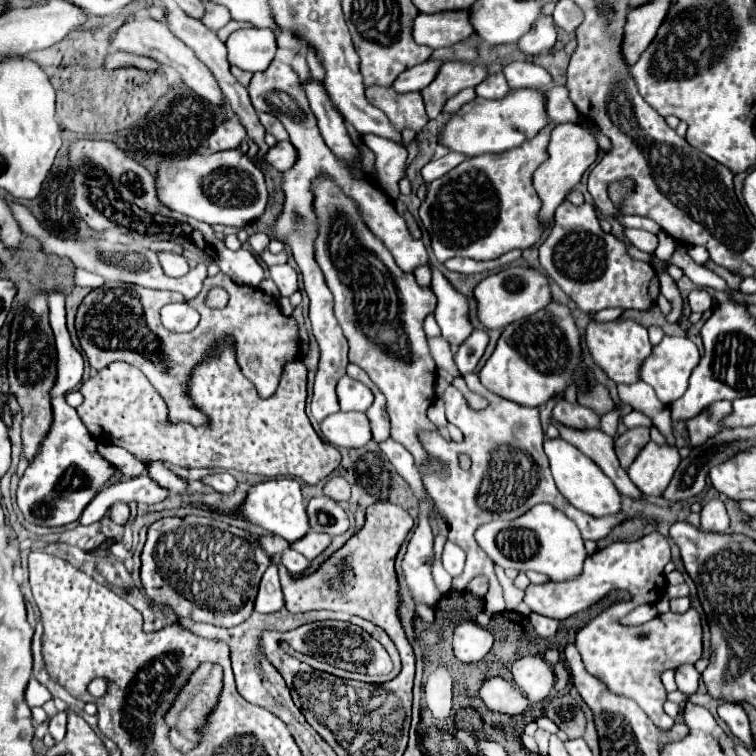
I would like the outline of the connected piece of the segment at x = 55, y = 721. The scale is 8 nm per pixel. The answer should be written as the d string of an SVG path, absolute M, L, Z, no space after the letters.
M58 712L54 718L50 718L48 728L50 728L52 738L56 742L60 742L64 738L64 734L66 734L66 712Z

